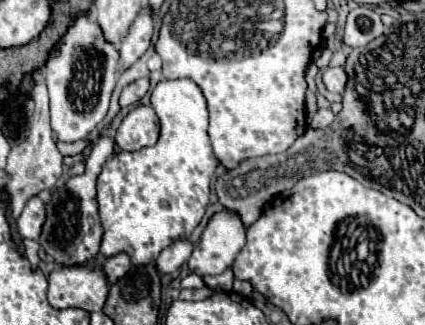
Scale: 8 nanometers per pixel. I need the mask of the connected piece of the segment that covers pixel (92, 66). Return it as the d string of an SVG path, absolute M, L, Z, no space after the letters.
M78 16L74 26L70 26L70 30L62 36L58 46L54 46L46 62L50 120L58 142L84 140L104 120L110 94L116 86L116 70L116 48L110 46L106 38L102 38L102 30L98 30L98 24L92 20L92 16Z

